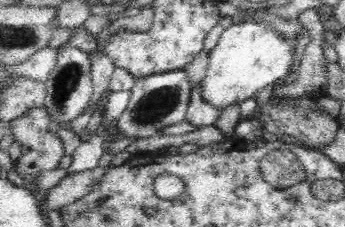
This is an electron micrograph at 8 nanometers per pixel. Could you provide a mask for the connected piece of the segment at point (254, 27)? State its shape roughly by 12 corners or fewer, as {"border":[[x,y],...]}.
{"border":[[233,24],[209,53],[203,99],[256,98],[292,70],[293,40]]}

